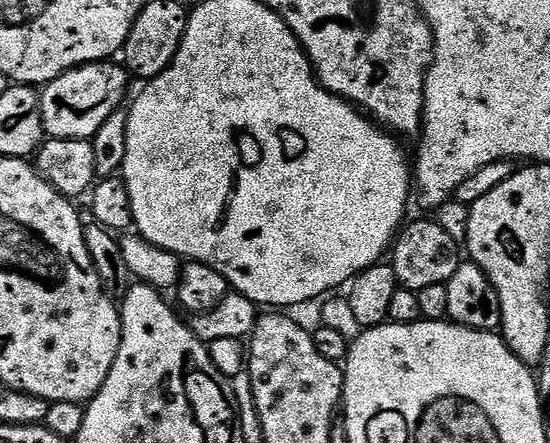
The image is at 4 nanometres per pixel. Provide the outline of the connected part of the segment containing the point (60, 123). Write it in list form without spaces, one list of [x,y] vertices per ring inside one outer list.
[[[111,60],[78,65],[67,69],[58,79],[48,82],[40,93],[40,110],[44,132],[49,138],[89,140],[114,115],[114,111],[125,104],[130,74],[123,64]]]

